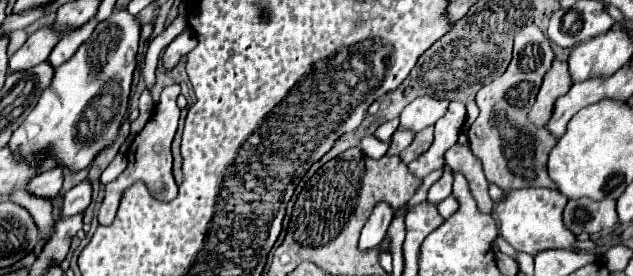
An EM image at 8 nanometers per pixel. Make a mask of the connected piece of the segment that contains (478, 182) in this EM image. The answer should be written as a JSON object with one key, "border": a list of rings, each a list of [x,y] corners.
{"border":[[[456,143],[456,145],[446,153],[446,163],[448,163],[448,167],[456,169],[458,173],[462,171],[462,173],[466,175],[470,193],[472,193],[472,197],[476,199],[480,211],[482,211],[482,213],[490,213],[494,201],[492,201],[490,195],[488,195],[488,181],[486,181],[486,177],[484,177],[480,159],[470,151],[470,147],[468,147],[468,145],[462,145],[462,143]]]}

